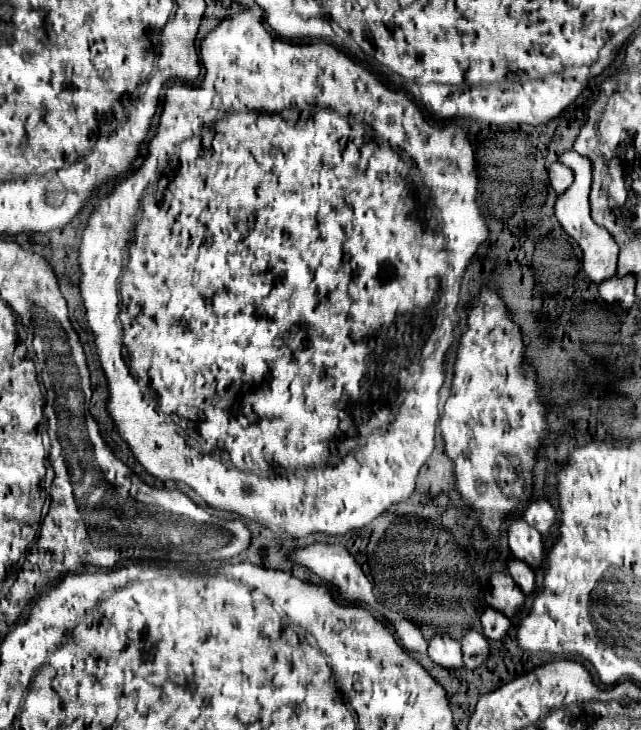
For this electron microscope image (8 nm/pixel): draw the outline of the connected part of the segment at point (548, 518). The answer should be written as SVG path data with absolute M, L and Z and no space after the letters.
M537 500L523 512L523 520L529 526L537 528L543 536L549 536L553 524L555 524L555 518L557 518L557 512L547 500Z

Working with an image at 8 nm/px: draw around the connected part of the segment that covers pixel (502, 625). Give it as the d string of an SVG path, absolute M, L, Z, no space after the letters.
M487 608L483 612L483 616L481 616L481 624L483 624L483 632L485 632L487 638L503 640L509 626L511 626L511 620L505 614L501 614L501 612L493 610L493 608Z

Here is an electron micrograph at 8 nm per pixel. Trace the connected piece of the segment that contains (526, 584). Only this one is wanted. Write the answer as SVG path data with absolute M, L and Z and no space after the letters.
M513 558L507 564L509 564L511 578L519 584L519 588L523 590L523 594L529 596L535 590L535 574L533 574L533 570L525 562L513 560Z

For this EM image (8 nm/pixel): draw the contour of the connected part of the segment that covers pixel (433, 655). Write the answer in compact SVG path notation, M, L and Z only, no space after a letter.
M435 636L429 642L429 658L449 670L463 668L463 648L461 642L449 638L449 636Z

